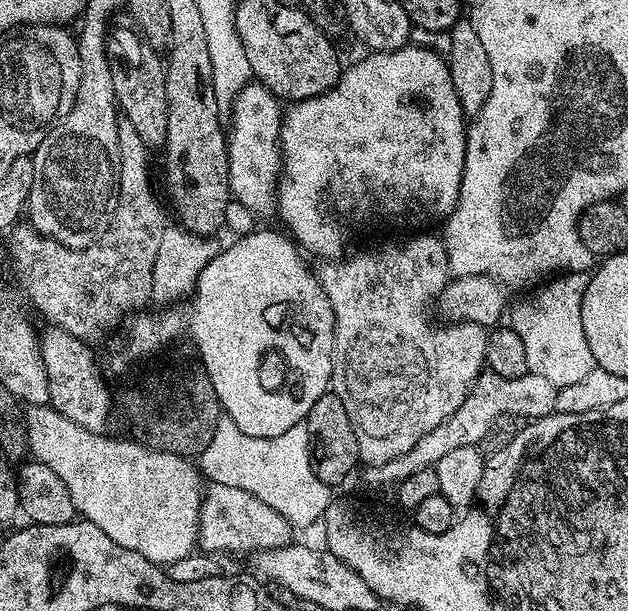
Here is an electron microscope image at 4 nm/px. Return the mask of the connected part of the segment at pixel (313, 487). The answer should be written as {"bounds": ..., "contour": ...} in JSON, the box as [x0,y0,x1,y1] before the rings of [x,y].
{"bounds":[211,416,331,528],"contour":[[[223,416],[217,422],[215,436],[211,436],[211,444],[231,444],[233,448],[237,448],[237,452],[245,452],[243,492],[251,492],[251,496],[263,500],[263,504],[267,504],[267,508],[273,508],[275,512],[279,512],[279,516],[283,516],[283,520],[287,520],[290,526],[300,528],[300,526],[313,526],[316,522],[318,525],[324,519],[325,510],[331,501],[331,495],[329,495],[331,488],[327,484],[323,484],[323,480],[319,480],[319,476],[315,476],[309,448],[309,430],[305,425],[287,428],[287,432],[283,432],[283,436],[260,438],[259,436],[247,436],[247,432],[239,432],[237,425]]]}

